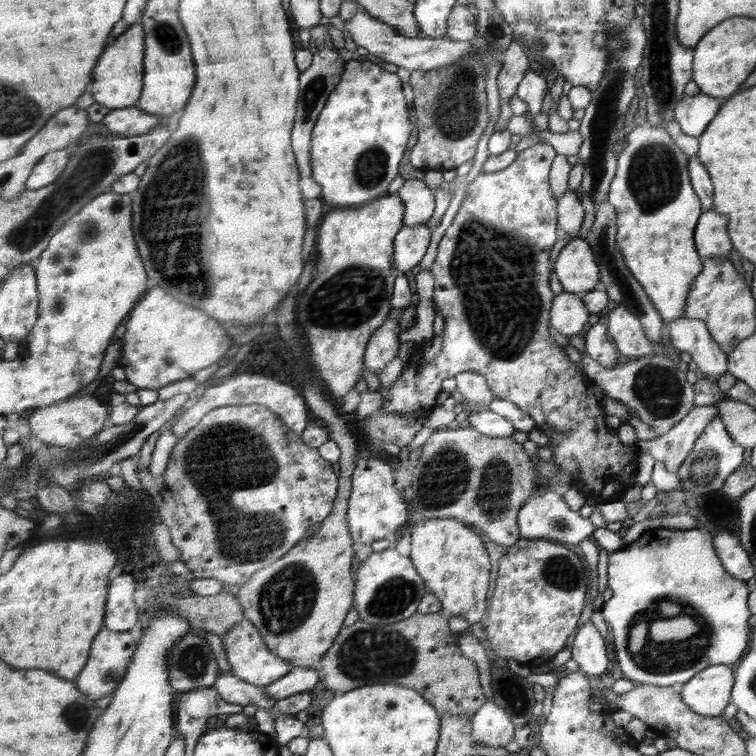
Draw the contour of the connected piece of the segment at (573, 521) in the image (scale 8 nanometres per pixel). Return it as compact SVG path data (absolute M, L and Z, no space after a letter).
M550 489L539 497L528 498L517 516L517 523L520 525L521 539L553 539L571 545L578 545L583 540L590 539L596 530L589 518L585 519L579 512L568 508L563 495L556 489Z

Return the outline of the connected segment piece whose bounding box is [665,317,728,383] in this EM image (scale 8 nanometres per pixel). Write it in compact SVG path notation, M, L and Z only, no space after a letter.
M682 317L665 323L670 342L681 352L690 353L698 365L697 372L715 383L727 374L728 355L722 352L703 320Z

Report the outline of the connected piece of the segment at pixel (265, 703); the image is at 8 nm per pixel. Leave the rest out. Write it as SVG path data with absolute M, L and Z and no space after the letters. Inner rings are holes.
M220 671L218 680L214 682L213 687L218 694L229 703L241 704L245 707L247 704L255 704L258 709L273 709L276 700L265 694L263 687L254 686L233 675L224 674Z

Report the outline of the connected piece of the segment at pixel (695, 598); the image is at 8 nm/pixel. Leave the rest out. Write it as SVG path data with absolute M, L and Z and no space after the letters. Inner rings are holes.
M656 528L609 555L608 594L600 610L613 635L615 658L626 679L634 684L658 687L676 683L684 685L706 667L714 664L735 666L743 658L749 648L751 635L748 618L752 614L747 605L747 582L732 576L721 560L718 560L716 552L714 536L704 530Z

